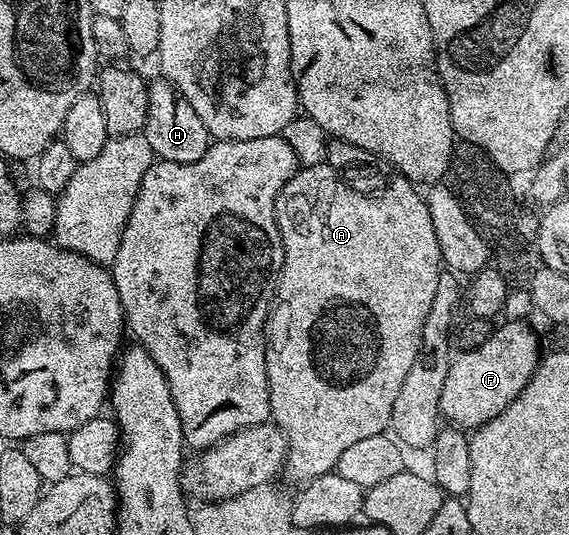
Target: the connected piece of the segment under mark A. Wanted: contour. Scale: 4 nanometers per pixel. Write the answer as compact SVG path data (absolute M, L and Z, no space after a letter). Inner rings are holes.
M327 162L311 167L302 167L280 189L274 202L274 216L278 222L278 232L282 238L282 274L278 277L276 298L266 317L266 368L270 386L270 419L274 426L281 427L286 435L286 461L284 475L297 485L329 475L337 468L340 453L349 449L355 441L364 437L376 437L389 428L392 405L404 386L404 377L412 369L412 361L420 357L422 330L428 309L432 309L432 297L436 294L436 281L444 271L440 245L429 216L428 205L423 192L405 177L394 177L382 190L373 195L352 189Z

